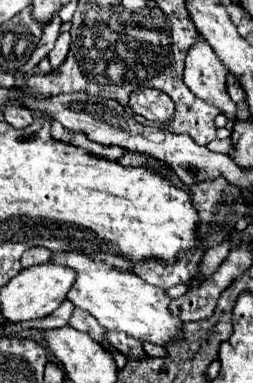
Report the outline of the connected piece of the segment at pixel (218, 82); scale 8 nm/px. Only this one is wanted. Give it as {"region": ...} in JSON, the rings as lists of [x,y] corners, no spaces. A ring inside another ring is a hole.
{"region":[[[206,41],[190,47],[184,67],[184,83],[202,101],[218,107],[226,119],[236,119],[236,103],[226,91],[226,67]]]}

